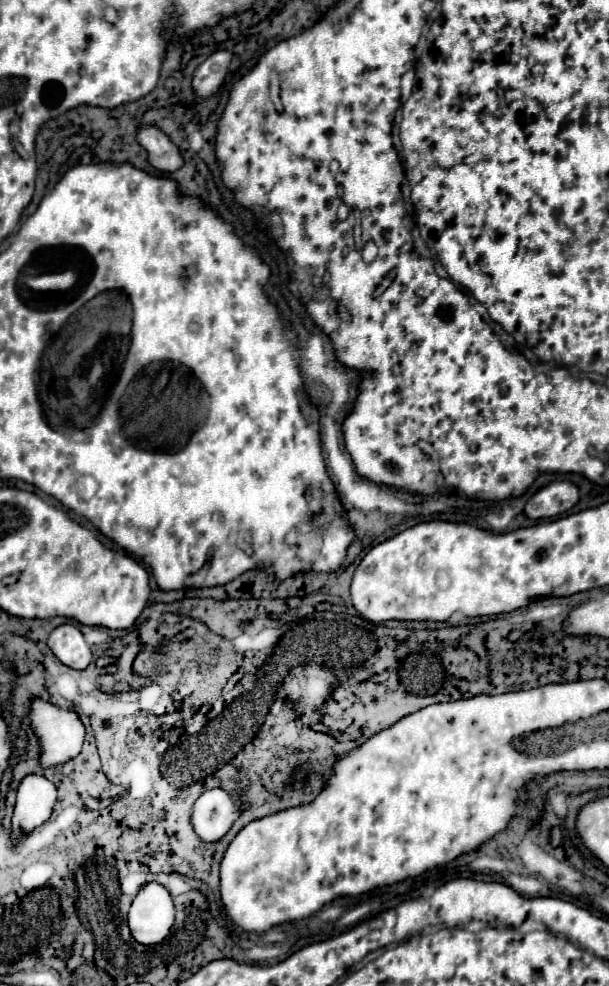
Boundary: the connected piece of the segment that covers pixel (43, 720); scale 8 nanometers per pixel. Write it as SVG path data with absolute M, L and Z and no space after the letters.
M30 698L30 710L28 710L28 720L34 736L38 738L40 744L40 768L54 768L60 764L66 764L74 760L82 752L82 744L86 738L86 728L78 716L78 712L54 706L48 700L42 698Z

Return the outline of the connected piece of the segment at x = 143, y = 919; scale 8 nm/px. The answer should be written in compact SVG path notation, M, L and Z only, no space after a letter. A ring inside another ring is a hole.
M148 882L140 888L128 912L128 926L136 942L158 944L174 924L174 904L170 892L158 884Z

